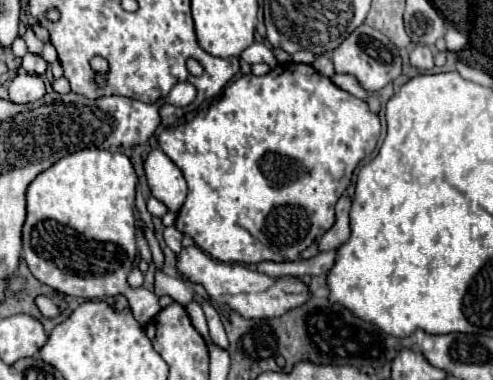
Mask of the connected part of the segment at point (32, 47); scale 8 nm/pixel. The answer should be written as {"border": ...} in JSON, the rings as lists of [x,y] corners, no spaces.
{"border":[[[28,27],[28,31],[24,33],[24,41],[26,41],[30,53],[40,53],[40,51],[42,51],[42,41],[34,35],[34,31],[32,31],[30,27]]]}

